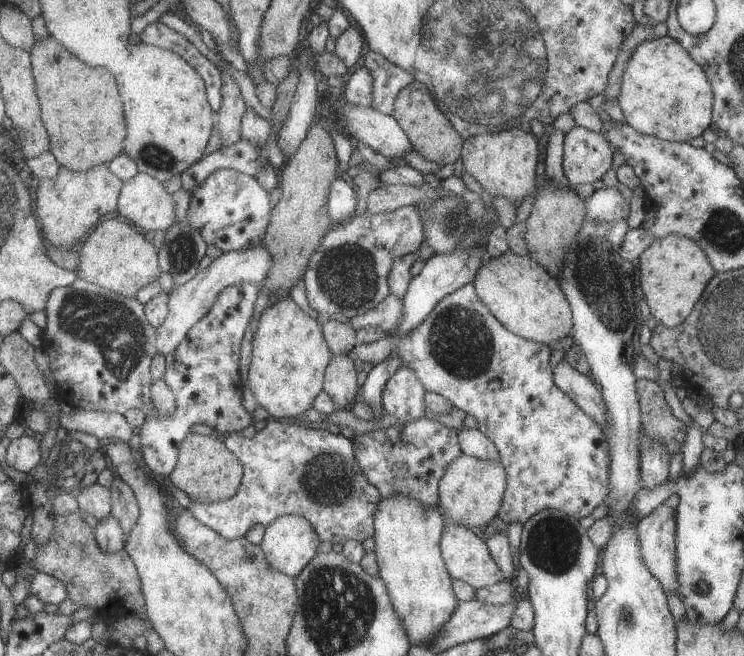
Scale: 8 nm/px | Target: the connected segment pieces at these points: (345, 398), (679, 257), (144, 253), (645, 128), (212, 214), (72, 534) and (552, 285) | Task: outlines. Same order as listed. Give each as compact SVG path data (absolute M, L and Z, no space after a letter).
M347 354L335 356L328 366L324 390L333 397L338 410L351 410L357 402L355 396L362 390L357 374L357 366Z
M678 234L653 239L638 259L639 284L650 316L666 327L674 327L689 316L707 281L716 273L703 249L693 239Z
M115 217L103 221L90 233L80 250L78 278L134 297L141 288L161 276L160 251L141 232L137 232L135 226L121 221Z
M668 34L637 45L626 62L617 103L625 122L638 133L688 143L711 124L712 88L703 69Z
M221 169L209 175L191 192L187 218L193 228L201 231L208 244L226 253L263 243L272 222L273 209L269 191L255 177L233 169Z
M83 510L55 515L55 535L43 548L38 548L32 562L33 568L36 572L47 573L64 582L69 599L77 608L91 607L97 619L105 620L105 616L118 619L130 614L149 620L142 578L133 557L127 554L126 549L106 553L96 539L96 529L91 528L83 518Z
M507 249L499 256L482 261L471 283L475 285L476 295L481 302L509 332L536 343L546 344L549 348L559 338L570 334L572 312L559 283L528 255L519 256Z

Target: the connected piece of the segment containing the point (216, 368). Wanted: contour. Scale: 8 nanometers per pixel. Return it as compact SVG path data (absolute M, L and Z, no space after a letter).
M243 283L234 287L227 287L213 305L213 308L197 323L189 334L181 341L174 356L176 357L173 366L169 366L165 372L164 379L175 391L177 399L176 412L172 416L161 416L159 412L147 416L147 422L140 430L140 445L143 462L151 471L161 477L170 476L175 470L179 458L178 448L184 439L191 433L190 426L193 424L205 424L217 430L222 437L231 433L241 433L247 426L253 425L256 421L243 406L243 380L241 380L241 344L243 336L247 332L247 326L252 321L253 311L257 310L257 296L260 286L255 283Z

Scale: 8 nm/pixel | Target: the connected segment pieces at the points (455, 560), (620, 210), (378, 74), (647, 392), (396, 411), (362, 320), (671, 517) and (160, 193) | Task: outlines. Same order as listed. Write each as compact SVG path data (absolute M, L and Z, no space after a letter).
M453 522L446 525L445 532L440 536L440 555L448 567L449 576L466 582L474 589L502 583L505 580L501 569L489 554L486 541L477 537L468 527L462 527Z
M602 187L591 196L582 199L584 216L601 222L615 222L627 218L629 200L625 199L615 187Z
M370 50L364 57L364 65L374 76L372 106L382 113L393 115L400 92L412 85L416 78L413 73L393 64L393 61L387 60L381 53Z
M636 379L635 392L644 433L661 439L670 454L675 453L682 445L687 427L673 417L663 399L661 387L651 381Z
M405 363L385 387L383 404L386 414L405 423L427 416L425 391L417 371Z
M391 294L372 311L350 319L351 326L359 331L365 328L382 328L387 334L395 330L404 317L404 299Z
M661 503L638 521L636 535L641 560L647 570L664 591L676 594L675 515L675 510Z
M139 173L124 183L118 205L119 216L146 232L166 232L175 222L173 196L158 178L147 173Z

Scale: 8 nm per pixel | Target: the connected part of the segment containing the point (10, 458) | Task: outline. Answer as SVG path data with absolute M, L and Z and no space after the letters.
M21 435L11 440L7 451L7 464L19 472L29 474L33 468L37 468L43 462L43 450L41 444L34 437Z

